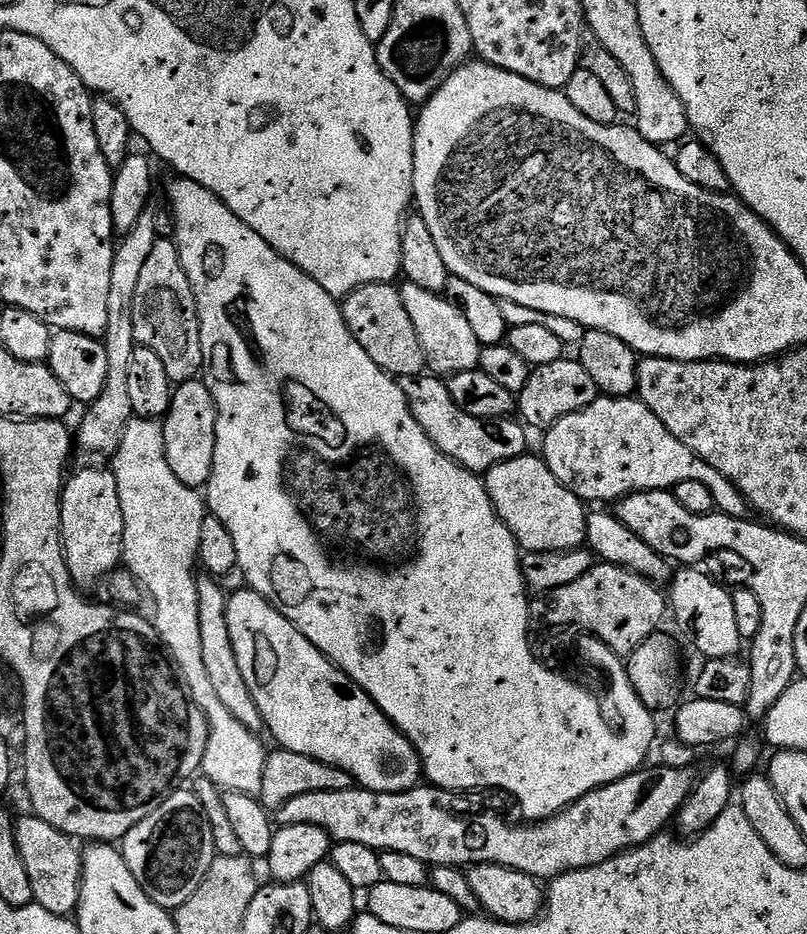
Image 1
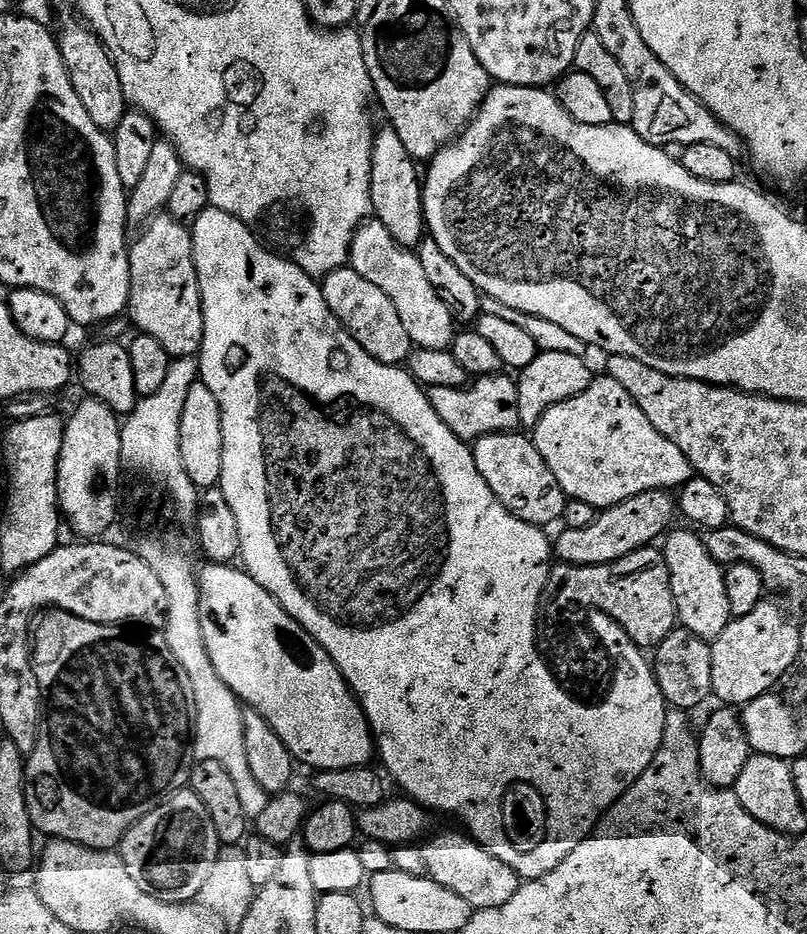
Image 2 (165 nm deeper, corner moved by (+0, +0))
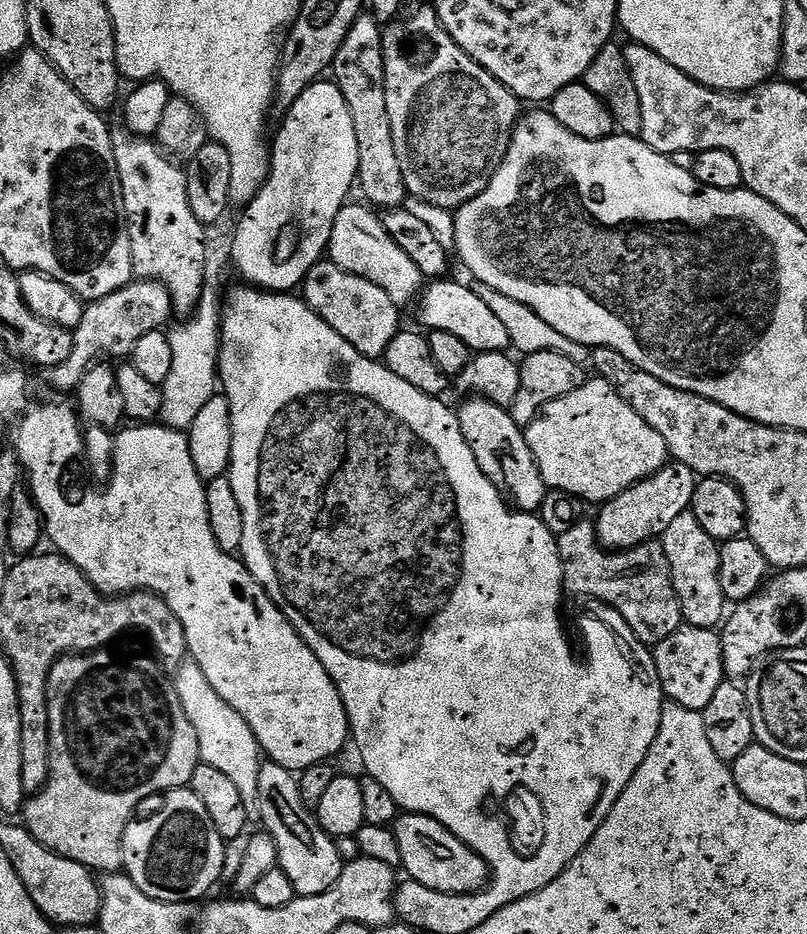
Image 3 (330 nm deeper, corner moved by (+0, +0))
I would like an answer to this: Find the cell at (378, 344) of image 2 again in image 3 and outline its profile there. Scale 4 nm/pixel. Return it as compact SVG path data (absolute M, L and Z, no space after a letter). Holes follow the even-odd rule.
M321 262L312 267L302 285L302 298L363 356L383 357L390 342L394 342L402 330L401 309L390 298L390 294L382 290L382 286L374 286L374 282L358 278L331 262Z

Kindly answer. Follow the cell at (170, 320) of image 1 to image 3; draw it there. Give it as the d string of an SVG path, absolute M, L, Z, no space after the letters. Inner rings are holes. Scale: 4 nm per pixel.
M124 130L119 131L112 132L112 145L116 148L118 178L122 182L122 198L130 230L133 273L139 279L157 280L162 286L166 286L172 299L173 313L177 317L188 318L196 311L202 298L206 263L203 241L205 225L200 224L191 209L185 169L169 159L151 139L131 135Z

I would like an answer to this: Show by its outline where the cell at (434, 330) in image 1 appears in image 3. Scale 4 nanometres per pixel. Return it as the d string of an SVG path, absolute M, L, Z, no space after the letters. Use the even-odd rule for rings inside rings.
M345 204L334 222L327 250L331 263L358 278L374 282L374 286L382 286L382 290L390 294L397 306L405 306L412 299L413 303L422 292L422 277L418 266L414 266L414 262L410 262L410 254L406 254L406 250L402 250L402 246L398 246L398 242L390 238L383 219L371 207L360 204Z

